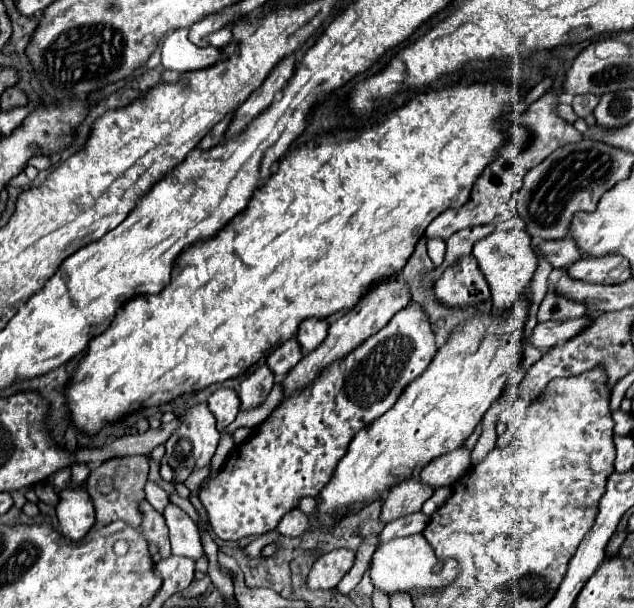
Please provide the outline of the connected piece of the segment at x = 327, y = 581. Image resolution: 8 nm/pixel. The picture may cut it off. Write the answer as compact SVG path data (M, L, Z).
M333 549L325 555L321 555L307 577L307 587L311 591L329 591L335 589L337 583L343 579L345 573L353 567L355 553L349 549Z

